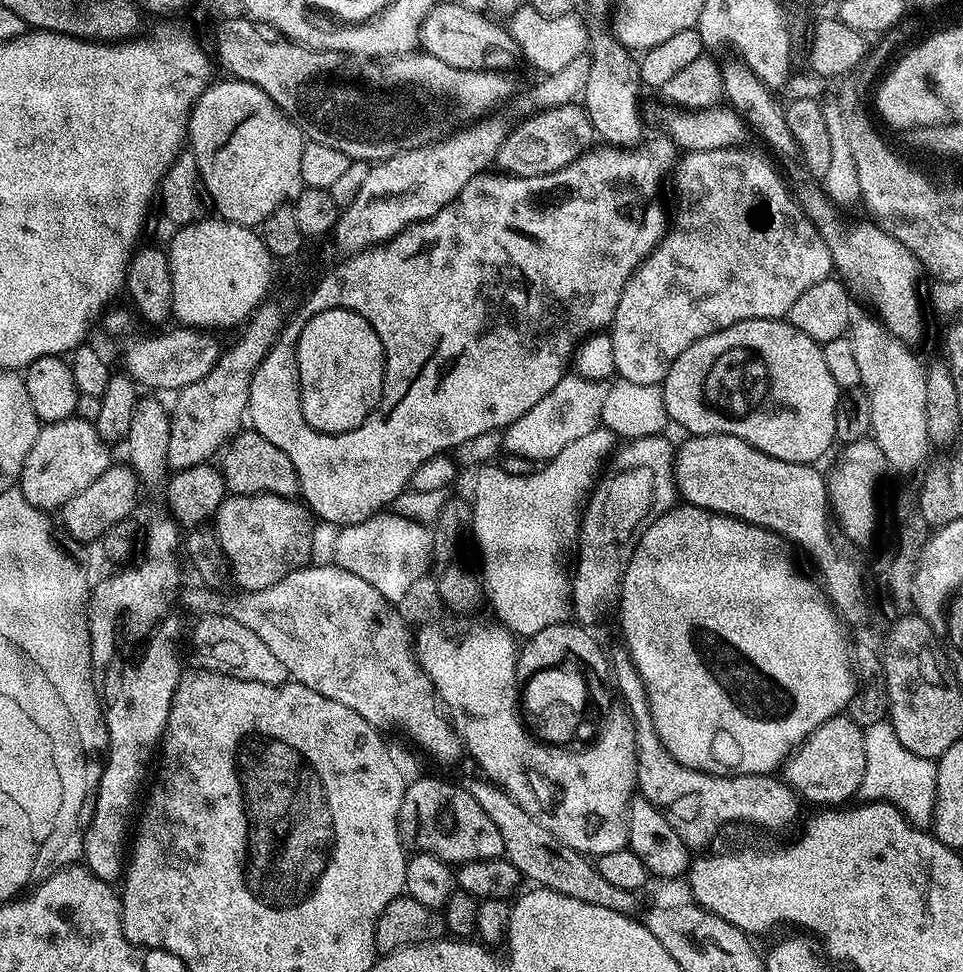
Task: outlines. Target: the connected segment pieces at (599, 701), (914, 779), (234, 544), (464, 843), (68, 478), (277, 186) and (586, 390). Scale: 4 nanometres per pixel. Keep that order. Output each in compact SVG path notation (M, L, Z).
M565 622L546 626L546 630L538 630L538 634L527 637L519 645L516 654L516 679L520 682L528 681L532 675L538 674L547 668L558 668L567 665L570 661L584 678L587 695L591 703L596 703L600 710L613 707L614 692L610 687L610 660L600 649L600 644L591 636L589 629L583 624Z
M888 720L874 722L874 726L864 729L864 745L866 774L862 774L859 799L864 802L890 803L913 828L927 829L935 807L937 761L910 754L910 750L898 742L898 734L894 734L894 726Z
M263 492L253 496L225 495L214 517L214 529L225 561L232 563L236 588L253 592L274 586L286 574L309 567L312 556L314 516L299 499Z
M424 776L407 785L396 818L396 833L408 850L419 850L445 860L449 866L468 864L471 860L495 860L503 857L502 834L486 818L482 806L474 802L467 787L447 784Z
M73 418L53 424L44 424L38 438L34 438L34 446L30 446L30 454L26 454L26 462L20 471L18 481L20 493L23 494L26 502L30 502L30 506L41 510L49 510L48 508L59 510L66 502L70 502L70 498L82 494L82 490L86 490L86 486L90 486L94 478L98 478L108 469L110 466L108 452L110 452L109 447L104 444L90 422Z
M224 78L221 84L219 82L210 84L209 88L200 95L195 106L192 107L188 118L187 139L190 141L190 151L194 154L196 165L200 171L200 183L206 193L207 199L210 201L211 207L212 204L216 207L215 215L219 219L228 220L232 224L241 224L247 228L255 229L266 218L270 218L270 214L274 214L274 210L283 208L289 202L295 200L296 196L300 193L300 189L305 187L302 182L302 150L306 143L304 133L300 131L297 124L262 89L254 86L250 82L235 78Z
M567 372L559 380L555 389L542 398L537 406L532 406L526 414L511 423L511 426L503 431L502 447L507 454L510 453L520 458L534 460L537 464L548 463L557 457L562 450L566 450L575 438L582 438L585 434L590 434L591 430L601 425L602 407L605 403L606 395L611 383L608 380L588 379L577 372Z

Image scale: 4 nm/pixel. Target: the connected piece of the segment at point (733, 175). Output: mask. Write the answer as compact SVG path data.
M747 147L723 148L722 150L702 150L701 152L687 153L684 161L675 169L676 192L680 201L676 204L676 221L671 221L665 231L663 240L658 247L644 259L636 273L628 280L628 285L622 290L622 298L618 302L618 310L614 314L610 325L612 349L614 350L615 375L629 382L638 382L639 385L663 385L668 368L695 342L722 330L726 326L734 326L743 320L778 320L787 317L790 306L810 286L817 282L829 279L833 275L832 259L826 250L826 242L818 234L818 230L808 221L804 211L797 204L795 195L784 185L784 180L759 156L756 152L747 152Z

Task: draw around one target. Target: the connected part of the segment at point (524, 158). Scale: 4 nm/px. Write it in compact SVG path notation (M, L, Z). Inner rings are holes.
M583 103L554 106L545 112L531 113L517 128L515 125L496 151L494 164L501 173L509 176L550 174L576 160L596 139L596 130Z

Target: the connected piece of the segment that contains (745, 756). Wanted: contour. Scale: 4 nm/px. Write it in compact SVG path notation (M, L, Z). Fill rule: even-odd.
M684 502L659 516L650 530L642 534L626 566L618 605L620 632L624 635L623 647L644 683L644 690L648 695L648 712L662 746L684 768L742 776L775 773L815 728L822 726L822 722L841 715L852 700L854 664L850 659L850 644L848 648L844 628L840 625L841 617L833 607L827 591L796 569L787 547L789 545L785 538L777 532L771 532L769 528L759 528L757 524L747 524L744 520L723 516L720 512L708 512Z

